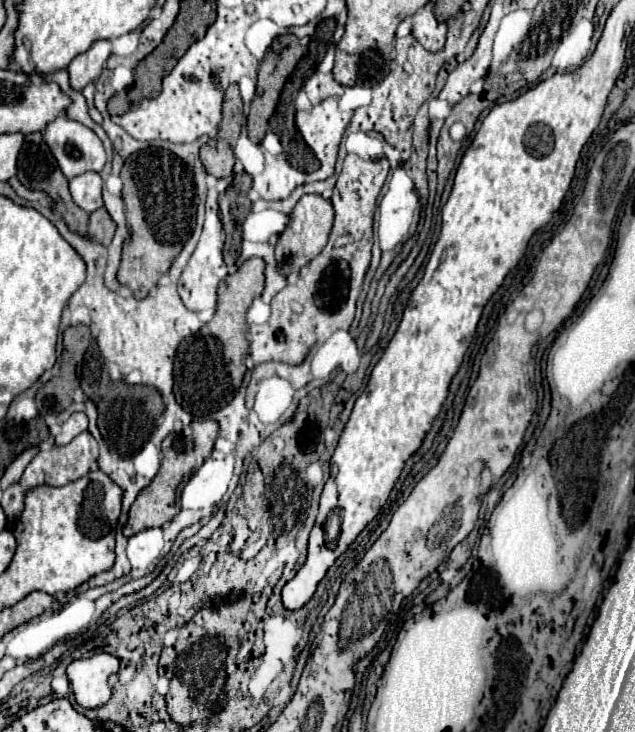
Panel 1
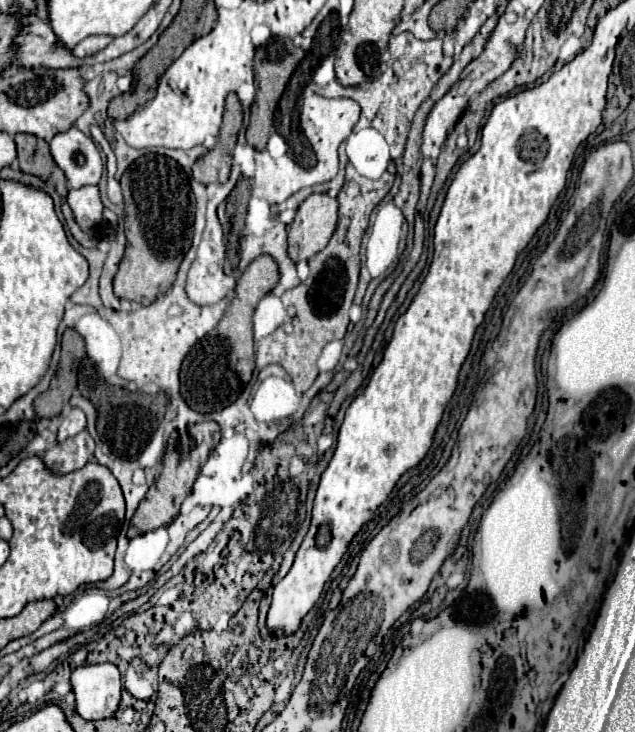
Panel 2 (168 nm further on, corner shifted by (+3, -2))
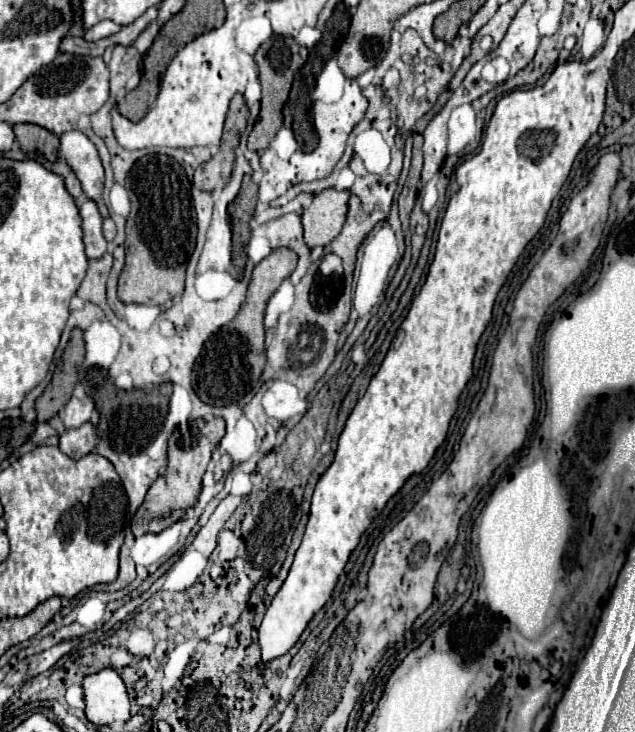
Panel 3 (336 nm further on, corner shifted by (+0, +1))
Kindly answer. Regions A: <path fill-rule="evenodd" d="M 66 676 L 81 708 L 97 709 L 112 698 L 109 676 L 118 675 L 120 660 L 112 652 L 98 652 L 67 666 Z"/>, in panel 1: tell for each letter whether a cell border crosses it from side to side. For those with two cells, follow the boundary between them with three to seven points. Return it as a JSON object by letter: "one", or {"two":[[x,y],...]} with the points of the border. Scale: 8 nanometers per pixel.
{"A":"one"}

